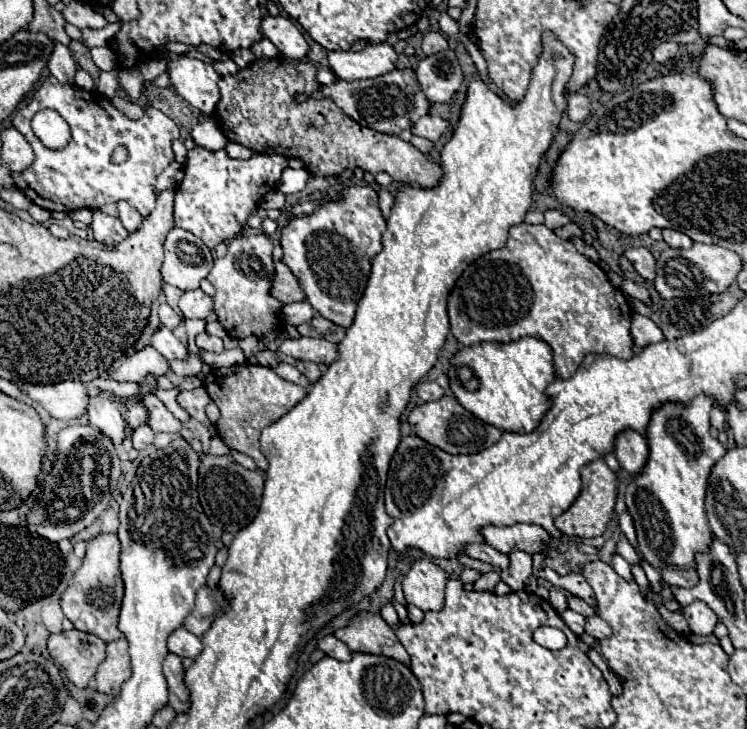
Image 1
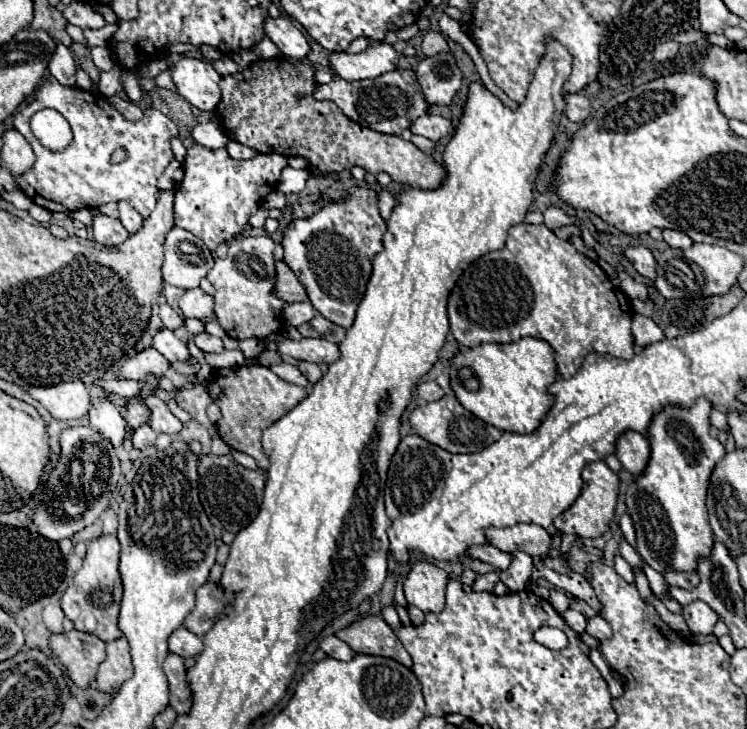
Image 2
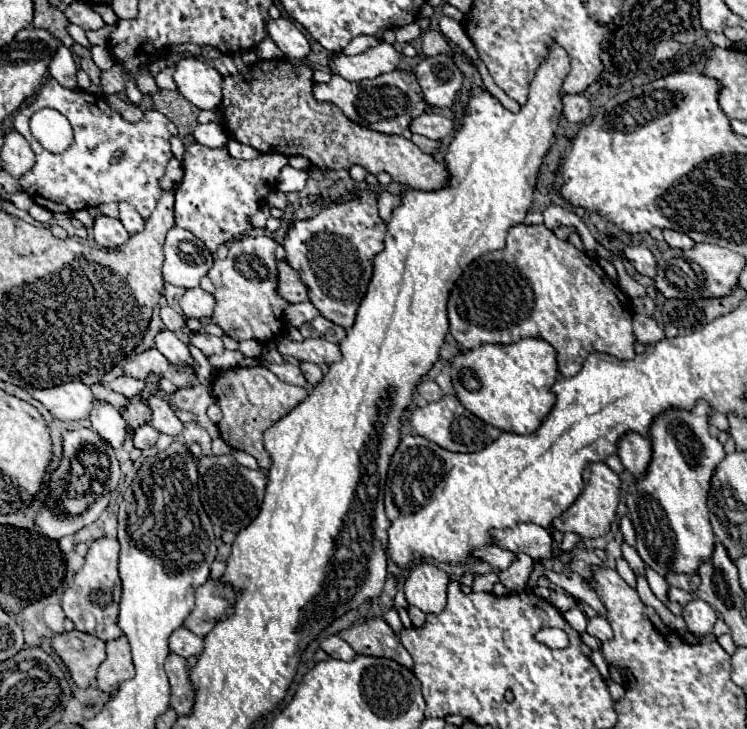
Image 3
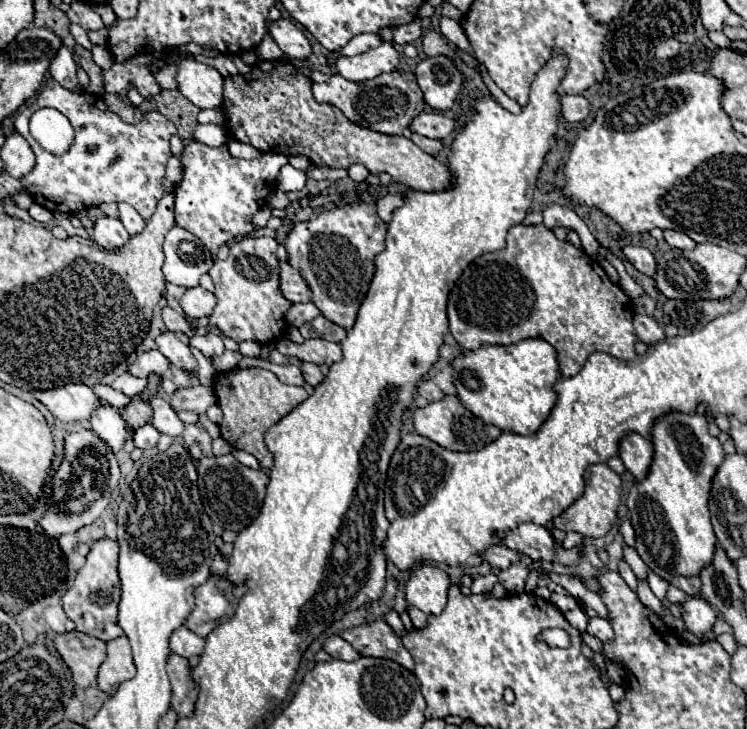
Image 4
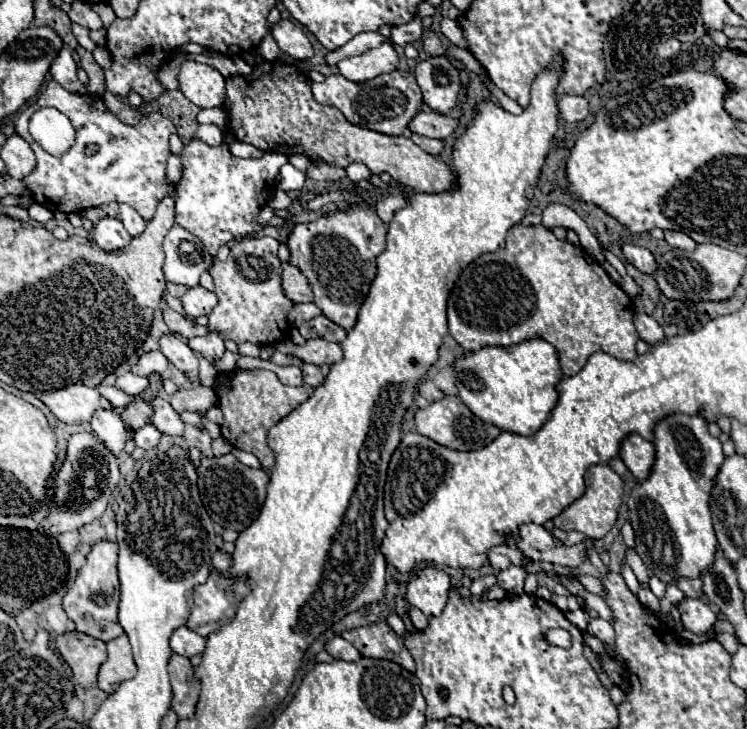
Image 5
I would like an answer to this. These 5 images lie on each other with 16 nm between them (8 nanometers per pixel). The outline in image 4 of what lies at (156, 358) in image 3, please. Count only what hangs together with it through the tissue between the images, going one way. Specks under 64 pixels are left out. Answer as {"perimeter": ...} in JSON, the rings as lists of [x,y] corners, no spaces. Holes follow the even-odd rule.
{"perimeter":[[[148,350],[148,352],[136,356],[134,362],[128,362],[126,372],[136,378],[146,378],[148,374],[162,376],[168,370],[168,366],[170,366],[170,362],[158,350]]]}

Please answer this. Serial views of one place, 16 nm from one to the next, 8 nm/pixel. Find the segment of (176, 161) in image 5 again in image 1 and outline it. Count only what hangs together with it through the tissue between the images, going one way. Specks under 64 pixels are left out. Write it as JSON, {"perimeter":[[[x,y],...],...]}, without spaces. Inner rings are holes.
{"perimeter":[[[174,161],[159,176],[155,190],[157,193],[165,189],[175,189],[184,177],[184,169],[181,164]]]}

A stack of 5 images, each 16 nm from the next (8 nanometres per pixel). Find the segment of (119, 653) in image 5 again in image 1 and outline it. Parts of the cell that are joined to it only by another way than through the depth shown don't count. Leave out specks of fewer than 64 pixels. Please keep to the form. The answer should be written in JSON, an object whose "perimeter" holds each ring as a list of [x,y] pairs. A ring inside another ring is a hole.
{"perimeter":[[[124,638],[106,644],[106,660],[96,672],[96,690],[108,696],[118,696],[124,680],[130,676],[128,642]]]}

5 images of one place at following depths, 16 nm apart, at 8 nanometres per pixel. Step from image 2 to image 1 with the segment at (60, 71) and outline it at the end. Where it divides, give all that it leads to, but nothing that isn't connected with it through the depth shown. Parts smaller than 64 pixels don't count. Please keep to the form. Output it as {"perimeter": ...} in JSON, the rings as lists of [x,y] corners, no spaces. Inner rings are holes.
{"perimeter":[[[54,42],[54,50],[48,58],[48,70],[54,78],[58,78],[60,82],[68,82],[72,84],[74,82],[74,74],[76,74],[76,64],[72,60],[72,54],[70,50],[60,44],[60,42]]]}

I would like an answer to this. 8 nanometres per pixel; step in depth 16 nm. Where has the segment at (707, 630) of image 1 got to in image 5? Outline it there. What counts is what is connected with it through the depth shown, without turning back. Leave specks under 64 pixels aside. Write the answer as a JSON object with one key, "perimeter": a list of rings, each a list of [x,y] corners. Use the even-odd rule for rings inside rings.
{"perimeter":[[[688,598],[680,602],[680,616],[686,626],[686,630],[694,634],[706,634],[712,630],[716,622],[716,612],[710,608],[710,604],[698,600],[698,598]]]}

